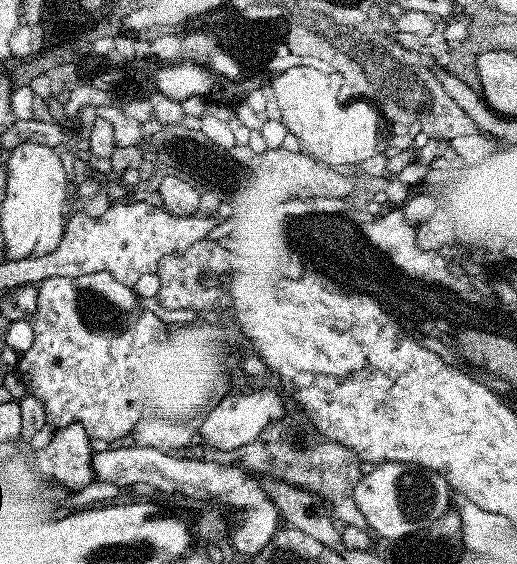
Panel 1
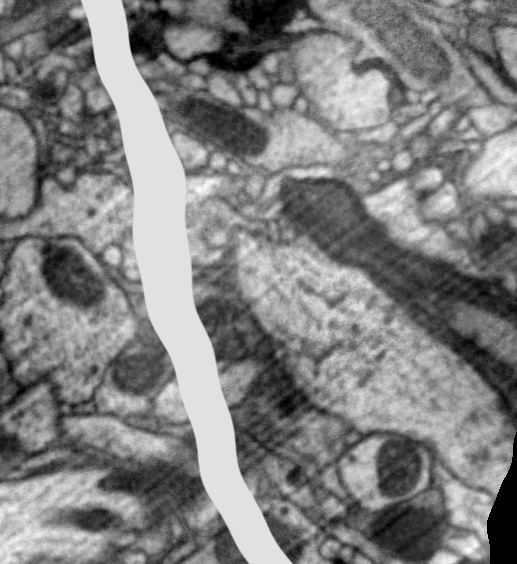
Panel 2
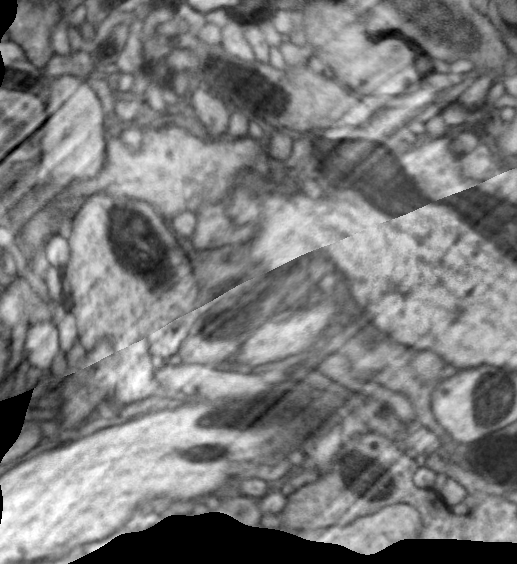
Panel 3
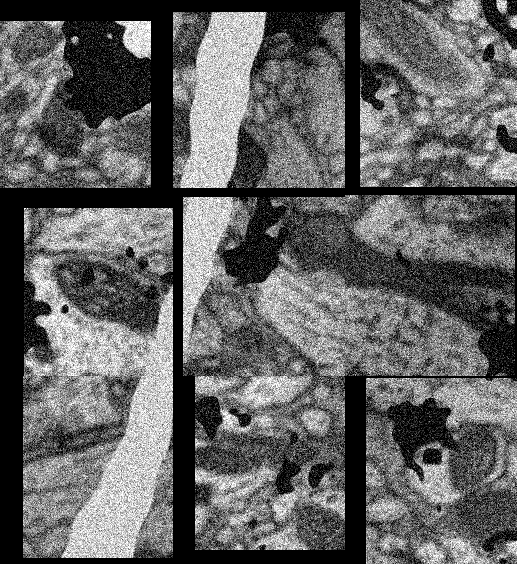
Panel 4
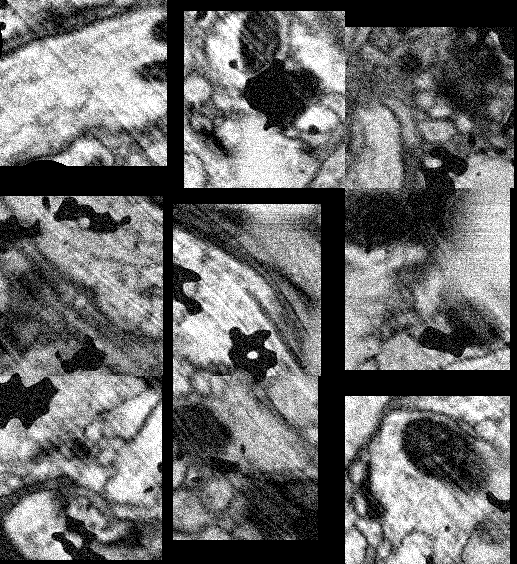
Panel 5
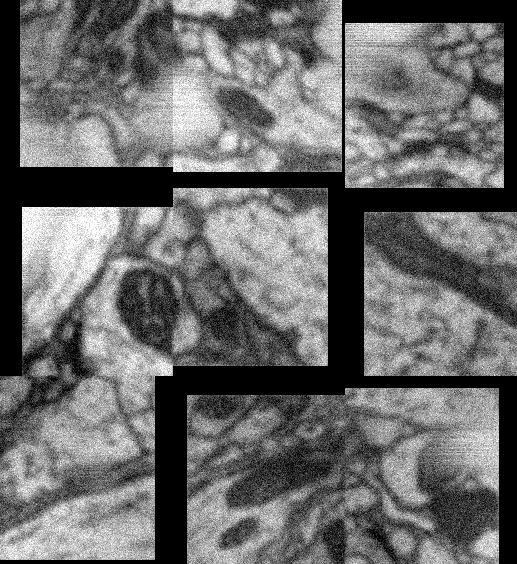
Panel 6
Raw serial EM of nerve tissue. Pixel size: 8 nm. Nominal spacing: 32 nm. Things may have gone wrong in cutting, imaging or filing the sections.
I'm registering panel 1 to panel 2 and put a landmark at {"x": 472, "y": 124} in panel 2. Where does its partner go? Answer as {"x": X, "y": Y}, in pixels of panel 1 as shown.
{"x": 459, "y": 153}

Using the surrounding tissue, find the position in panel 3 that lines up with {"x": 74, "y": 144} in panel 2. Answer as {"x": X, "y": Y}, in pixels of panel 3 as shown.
{"x": 136, "y": 99}

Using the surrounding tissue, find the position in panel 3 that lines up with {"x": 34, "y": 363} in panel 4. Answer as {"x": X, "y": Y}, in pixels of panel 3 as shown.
{"x": 58, "y": 311}

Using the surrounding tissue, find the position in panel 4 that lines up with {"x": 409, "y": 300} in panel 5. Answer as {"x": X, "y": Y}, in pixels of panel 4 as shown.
{"x": 267, "y": 514}

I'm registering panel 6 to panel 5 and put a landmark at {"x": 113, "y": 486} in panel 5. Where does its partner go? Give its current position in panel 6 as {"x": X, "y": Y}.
{"x": 492, "y": 178}

